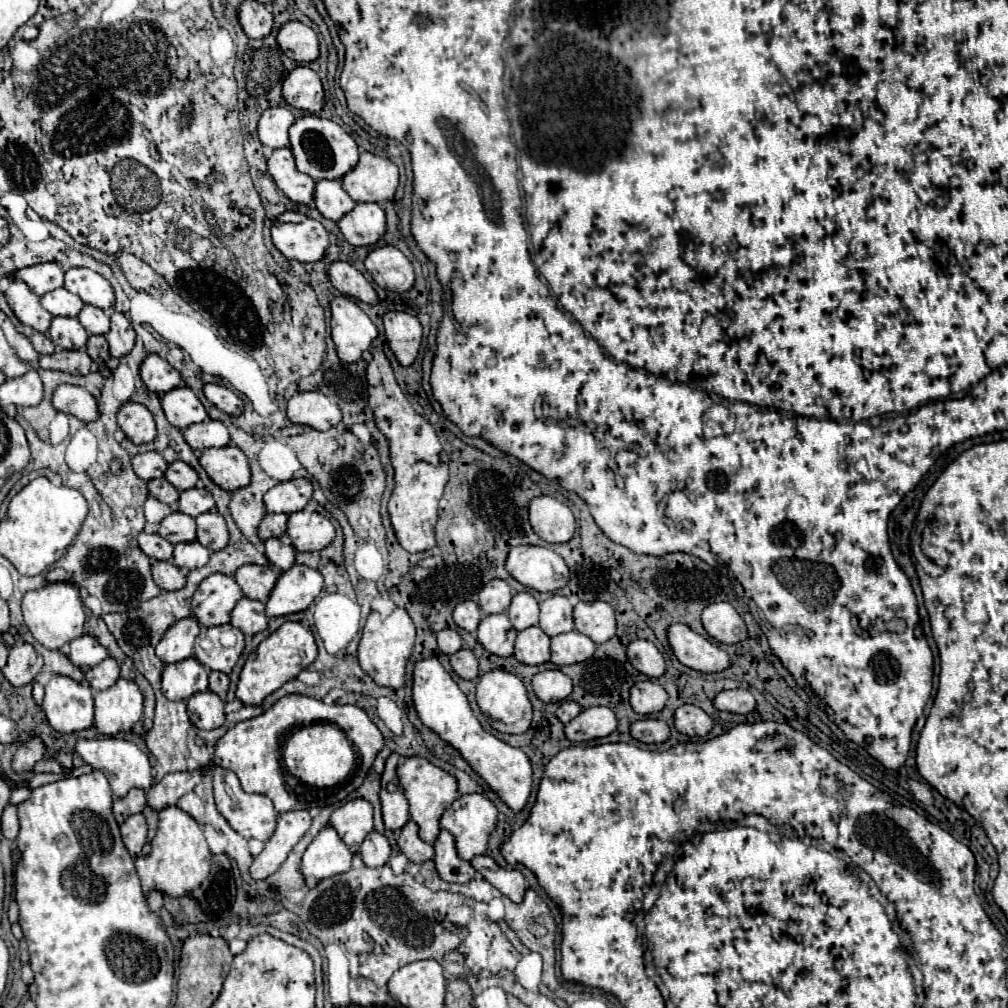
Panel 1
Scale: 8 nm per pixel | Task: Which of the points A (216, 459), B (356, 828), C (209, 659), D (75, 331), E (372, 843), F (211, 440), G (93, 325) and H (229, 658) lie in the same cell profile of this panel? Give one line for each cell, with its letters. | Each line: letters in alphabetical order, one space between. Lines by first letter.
A
B
C H
D
E
F
G

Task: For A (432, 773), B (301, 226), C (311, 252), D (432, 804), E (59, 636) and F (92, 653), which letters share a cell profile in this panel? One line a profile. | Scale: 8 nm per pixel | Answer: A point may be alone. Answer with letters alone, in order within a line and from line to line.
A D
B C
E
F

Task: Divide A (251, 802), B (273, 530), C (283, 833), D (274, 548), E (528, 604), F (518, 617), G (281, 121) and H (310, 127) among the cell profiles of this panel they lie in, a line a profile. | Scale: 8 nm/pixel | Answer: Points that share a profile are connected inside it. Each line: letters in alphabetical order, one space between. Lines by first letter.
A
B
C
D
E F
G
H

